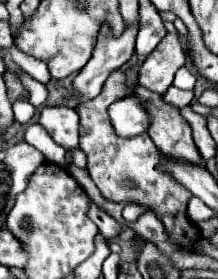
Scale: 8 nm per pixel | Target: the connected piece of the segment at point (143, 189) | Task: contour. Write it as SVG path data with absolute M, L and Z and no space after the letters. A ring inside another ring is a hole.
M113 71L113 75L103 85L103 91L95 99L81 103L77 107L79 149L87 155L87 171L107 201L113 201L113 203L133 201L137 205L149 207L149 211L153 211L159 217L159 221L163 223L171 243L175 243L185 253L199 253L195 241L201 239L201 233L199 233L197 223L193 223L187 217L187 201L191 199L191 193L161 171L159 149L155 147L155 143L151 143L151 137L147 133L143 133L143 135L137 135L135 139L117 139L115 131L111 131L107 107L115 99L121 99L125 95L129 95L125 75L121 71ZM127 179L135 181L137 187L135 189L125 187L123 181L127 181Z

